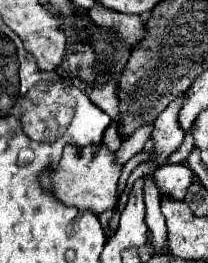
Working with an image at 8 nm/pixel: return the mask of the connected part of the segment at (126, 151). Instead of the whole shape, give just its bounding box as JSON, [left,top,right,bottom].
[116,125,152,165]

